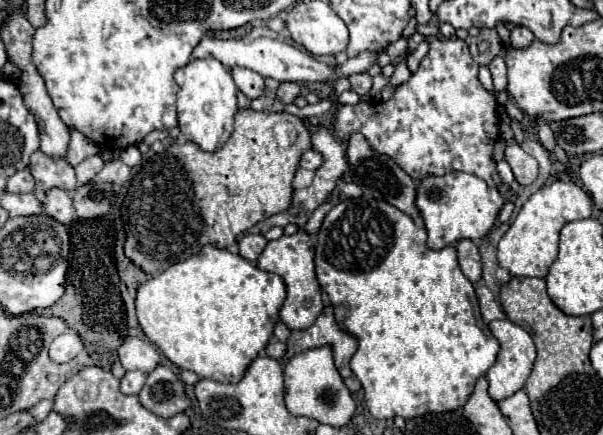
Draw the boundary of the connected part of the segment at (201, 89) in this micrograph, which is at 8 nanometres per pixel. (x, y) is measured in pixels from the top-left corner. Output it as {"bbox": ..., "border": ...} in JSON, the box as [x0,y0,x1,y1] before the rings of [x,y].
{"bbox":[174,58,238,152],"border":[[[200,58],[190,60],[186,66],[178,68],[174,72],[174,78],[180,84],[176,108],[178,108],[178,126],[182,134],[186,136],[186,140],[196,142],[206,152],[220,150],[234,132],[234,114],[238,112],[236,106],[238,88],[232,80],[230,70],[214,58]]]}

